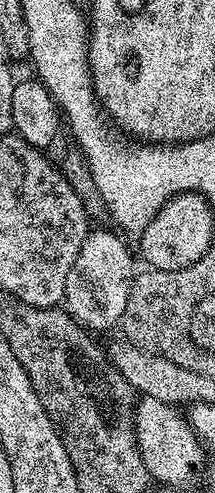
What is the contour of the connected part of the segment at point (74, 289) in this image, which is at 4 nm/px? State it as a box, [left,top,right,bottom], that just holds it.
[66,230,134,333]

